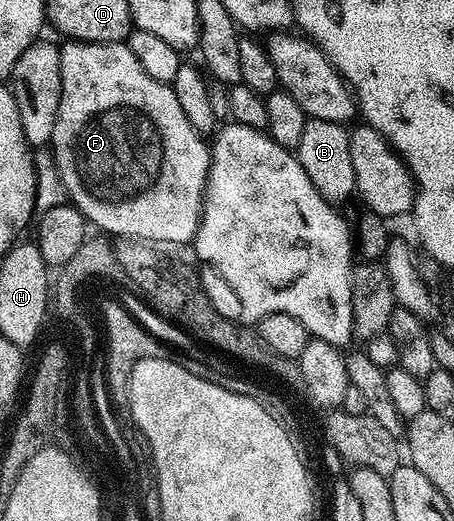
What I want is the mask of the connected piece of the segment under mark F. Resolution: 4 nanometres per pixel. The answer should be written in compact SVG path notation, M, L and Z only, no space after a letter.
M65 41L60 46L60 67L62 100L58 104L58 120L54 120L54 136L50 149L64 185L64 193L70 199L71 205L77 206L97 231L108 236L149 238L173 244L191 243L196 237L196 229L200 227L200 211L204 209L204 187L208 185L208 169L212 163L212 155L205 135L199 134L194 124L186 120L186 112L182 112L182 107L178 105L178 96L174 96L171 85L154 80L154 76L146 76L142 64L138 64L134 52L130 52L130 48L124 42Z

